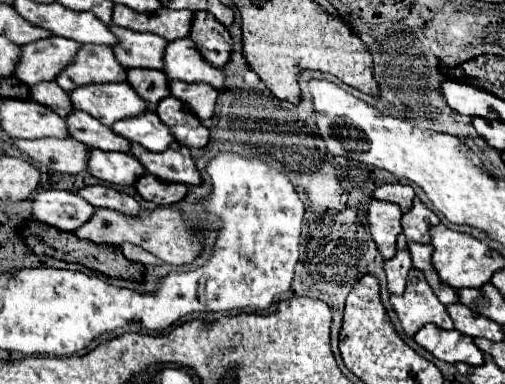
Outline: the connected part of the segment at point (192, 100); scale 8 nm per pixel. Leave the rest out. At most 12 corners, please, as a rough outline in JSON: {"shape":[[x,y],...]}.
{"shape":[[170,81],[170,95],[198,119],[210,119],[218,91],[206,83]]}

